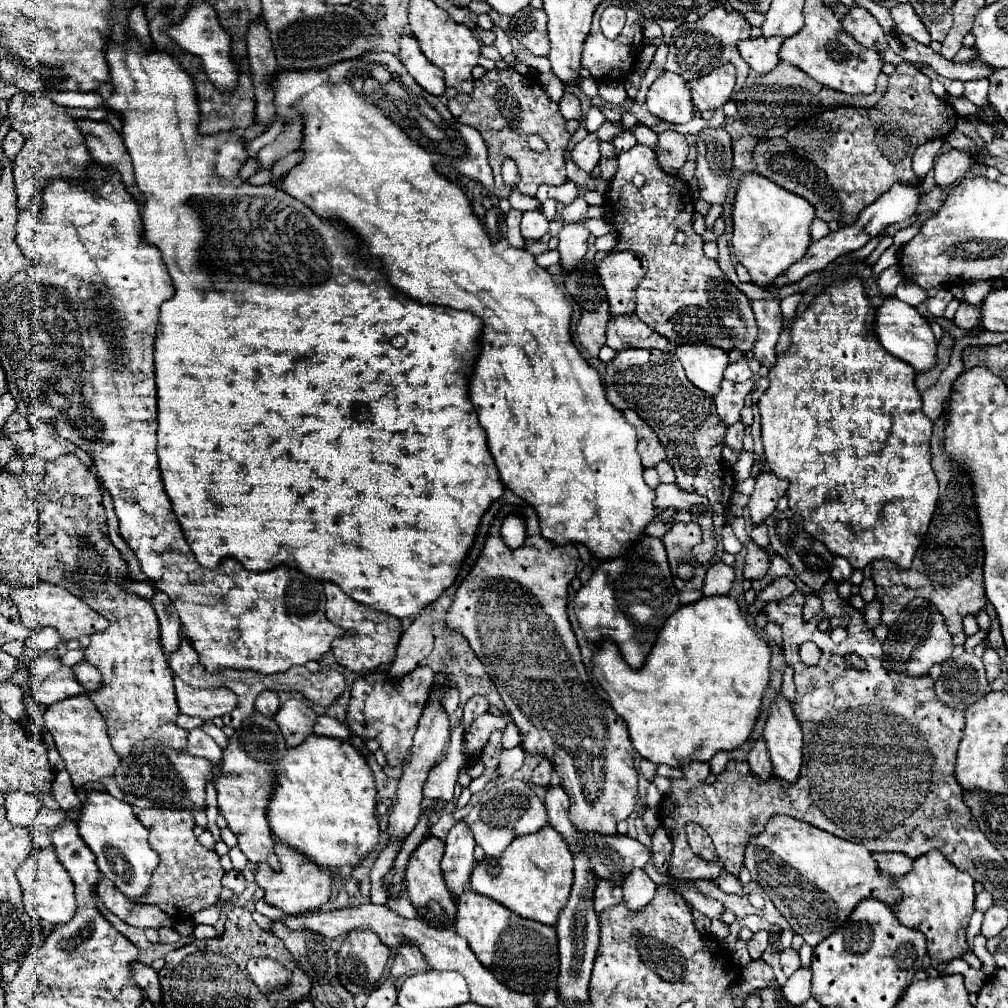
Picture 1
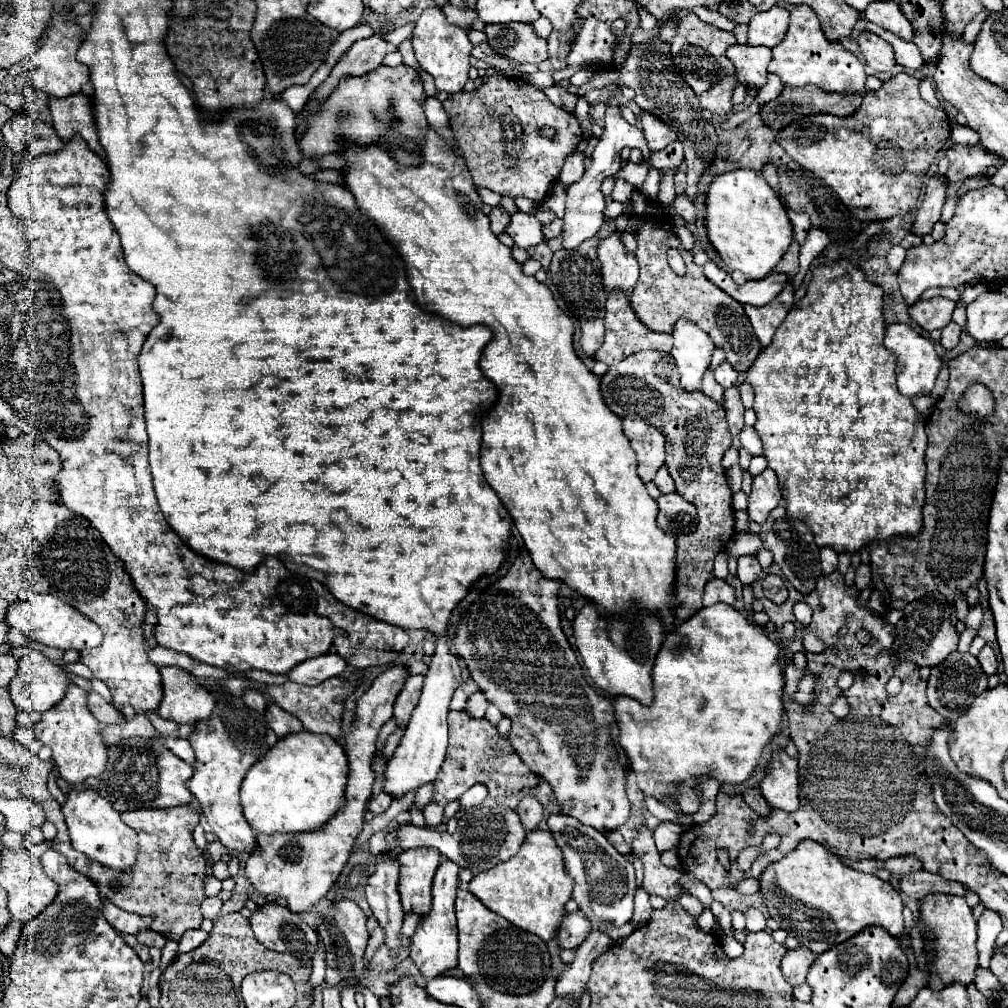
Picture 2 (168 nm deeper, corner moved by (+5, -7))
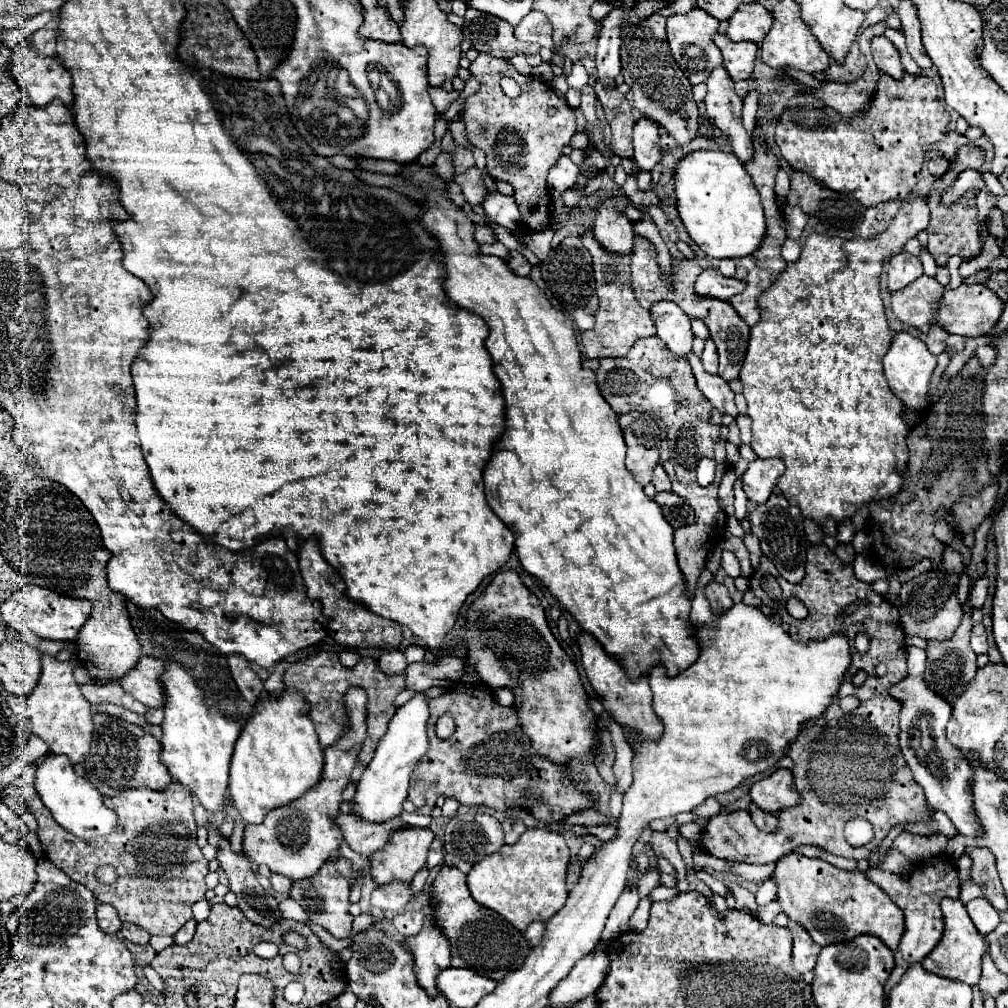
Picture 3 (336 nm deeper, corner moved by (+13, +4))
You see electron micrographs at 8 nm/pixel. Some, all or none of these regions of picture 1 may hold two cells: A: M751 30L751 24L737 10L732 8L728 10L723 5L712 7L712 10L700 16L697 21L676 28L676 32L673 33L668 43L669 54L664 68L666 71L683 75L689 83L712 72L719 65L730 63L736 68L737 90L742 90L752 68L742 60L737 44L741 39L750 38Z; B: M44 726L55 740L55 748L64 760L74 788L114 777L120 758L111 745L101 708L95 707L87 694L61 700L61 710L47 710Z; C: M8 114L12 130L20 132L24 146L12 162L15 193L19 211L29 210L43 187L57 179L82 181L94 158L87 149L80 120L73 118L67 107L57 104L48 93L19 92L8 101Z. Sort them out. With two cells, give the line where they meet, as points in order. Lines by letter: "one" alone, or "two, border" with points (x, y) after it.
A: one
B: one
C: one

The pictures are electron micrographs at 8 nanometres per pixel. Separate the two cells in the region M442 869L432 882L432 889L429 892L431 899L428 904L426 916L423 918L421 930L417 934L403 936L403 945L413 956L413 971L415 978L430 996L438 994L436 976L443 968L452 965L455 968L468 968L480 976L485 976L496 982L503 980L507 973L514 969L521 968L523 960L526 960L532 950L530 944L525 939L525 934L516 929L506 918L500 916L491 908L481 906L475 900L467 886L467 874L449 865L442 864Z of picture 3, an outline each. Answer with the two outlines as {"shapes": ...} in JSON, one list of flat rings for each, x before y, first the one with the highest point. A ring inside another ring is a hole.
{"shapes":[[[442,864,441,868,432,882,429,898,435,904,437,927,442,929,450,941,451,965,455,968,468,968,480,976,500,982,507,973,521,968,532,947,527,943,525,934,512,926,506,918,473,900,467,886,467,874,446,864]],[[430,902,421,930,417,934,403,936,403,945,413,956,415,978,430,996,438,994,436,976,451,965,451,946,434,917,435,904]]]}

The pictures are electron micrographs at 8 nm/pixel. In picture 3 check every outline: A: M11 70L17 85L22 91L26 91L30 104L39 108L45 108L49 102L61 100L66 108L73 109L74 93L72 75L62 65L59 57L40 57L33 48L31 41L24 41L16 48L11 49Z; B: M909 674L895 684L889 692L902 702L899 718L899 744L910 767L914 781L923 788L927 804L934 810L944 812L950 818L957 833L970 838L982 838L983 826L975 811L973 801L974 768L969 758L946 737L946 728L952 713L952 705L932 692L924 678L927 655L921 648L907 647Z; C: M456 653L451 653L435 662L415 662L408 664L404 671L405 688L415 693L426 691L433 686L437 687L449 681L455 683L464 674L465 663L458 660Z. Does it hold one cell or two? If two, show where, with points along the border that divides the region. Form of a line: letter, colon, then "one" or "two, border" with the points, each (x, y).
A: one
B: one
C: one

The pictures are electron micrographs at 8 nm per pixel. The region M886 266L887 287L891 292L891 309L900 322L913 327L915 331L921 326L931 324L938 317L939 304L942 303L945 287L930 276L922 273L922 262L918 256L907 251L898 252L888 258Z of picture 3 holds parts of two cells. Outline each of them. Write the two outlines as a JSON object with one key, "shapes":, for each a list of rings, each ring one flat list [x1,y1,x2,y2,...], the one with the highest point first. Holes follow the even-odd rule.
{"shapes":[[[907,251,898,252,888,258,889,265,886,266,887,287,890,292,897,292,906,288,922,276,922,262,918,256]],[[926,274,897,292,891,292,891,309,900,322,913,327,931,324,938,317,945,287]]]}

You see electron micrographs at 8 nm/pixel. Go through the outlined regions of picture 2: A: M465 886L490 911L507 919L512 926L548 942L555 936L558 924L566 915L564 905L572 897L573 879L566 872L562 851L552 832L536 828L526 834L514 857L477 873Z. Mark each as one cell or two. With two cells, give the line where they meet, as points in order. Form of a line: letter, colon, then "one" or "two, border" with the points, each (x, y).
A: one

